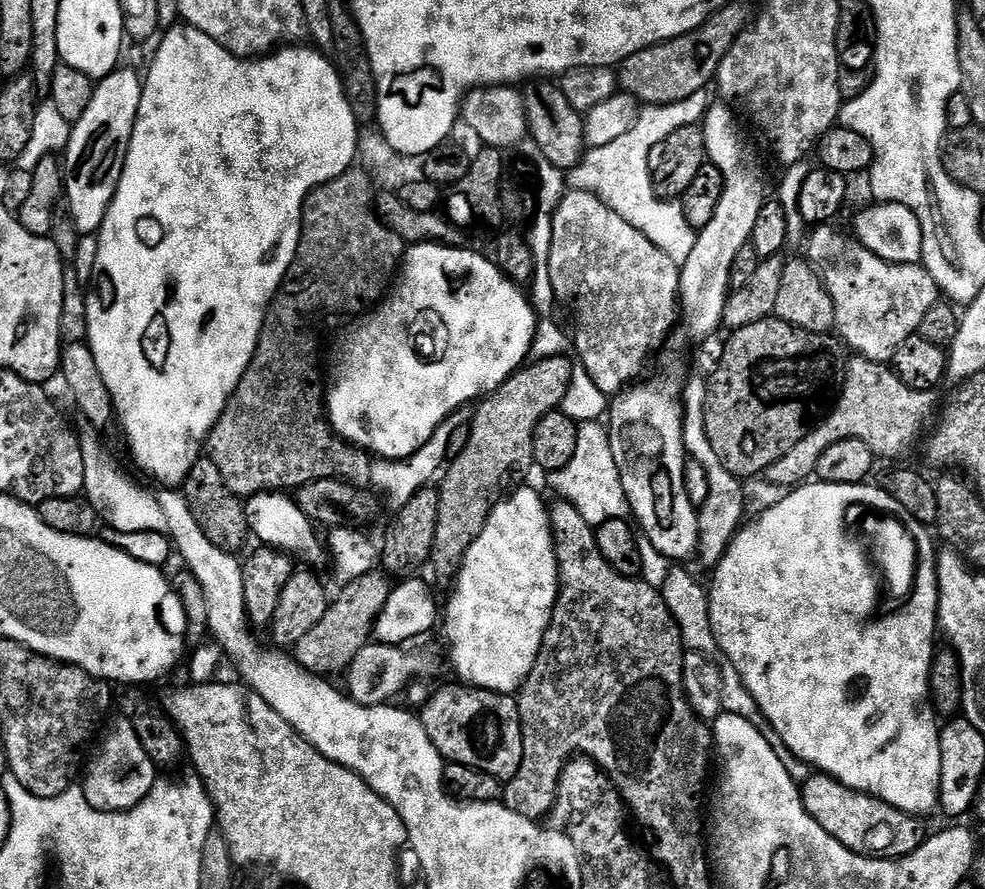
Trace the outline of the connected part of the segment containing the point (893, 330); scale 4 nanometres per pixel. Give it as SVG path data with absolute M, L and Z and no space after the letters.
M816 226L811 229L812 232L808 236L808 256L806 255L806 263L812 268L812 273L820 279L822 286L828 291L830 298L834 304L834 318L836 319L834 328L838 333L839 339L849 344L853 348L857 357L866 360L875 360L877 362L888 362L895 357L898 346L902 346L902 342L906 342L906 338L917 335L920 331L920 323L922 318L926 318L926 310L930 310L930 306L934 306L938 302L938 289L934 278L920 264L891 264L882 258L878 258L870 250L866 250L866 246L862 246L860 241L851 235L843 236L838 229L832 228L836 226Z

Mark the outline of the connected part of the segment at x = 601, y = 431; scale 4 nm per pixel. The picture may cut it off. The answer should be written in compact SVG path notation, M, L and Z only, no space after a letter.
M584 422L578 427L578 438L574 458L558 472L549 475L550 486L561 499L575 506L582 518L593 528L607 521L623 519L628 512L625 490L622 486L613 448L610 446L607 429L599 422Z

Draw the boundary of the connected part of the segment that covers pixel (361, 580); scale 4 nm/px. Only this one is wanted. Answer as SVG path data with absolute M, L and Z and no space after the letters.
M373 570L345 583L340 596L329 603L322 621L292 650L296 663L312 675L325 678L334 676L338 671L345 671L356 654L371 641L377 616L393 590L392 581L389 579L391 577L385 571Z

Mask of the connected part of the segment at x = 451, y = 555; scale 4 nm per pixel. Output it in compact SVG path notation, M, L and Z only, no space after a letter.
M561 354L544 359L536 358L517 368L501 388L496 389L479 405L481 408L477 410L476 417L471 418L470 442L467 443L462 454L450 460L444 481L439 481L438 484L440 490L438 530L434 534L430 560L433 565L436 563L436 568L442 575L451 577L459 569L466 550L486 526L488 515L505 495L504 487L511 482L512 476L518 475L523 468L533 467L536 427L548 414L561 407L563 400L570 396L570 389L574 384L572 364L566 357L567 355Z

